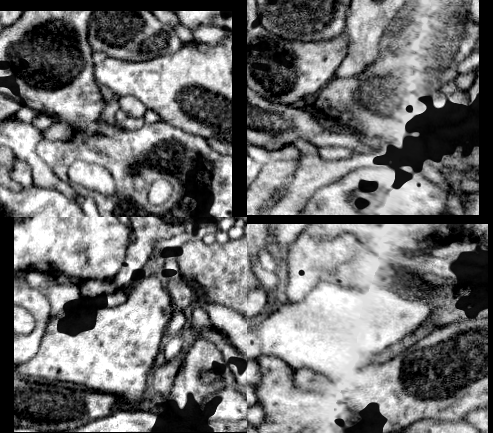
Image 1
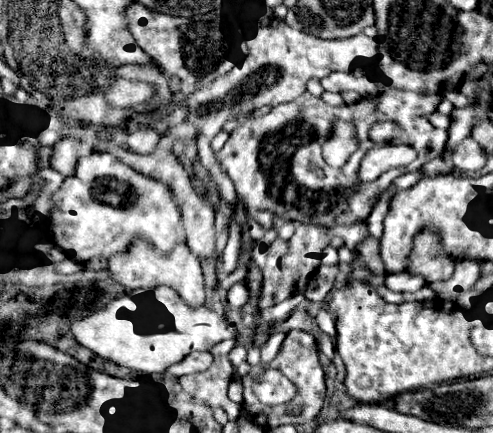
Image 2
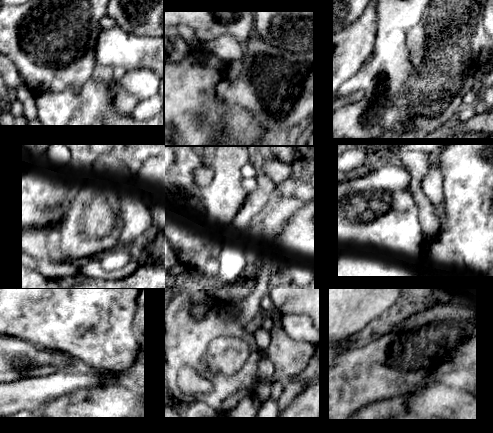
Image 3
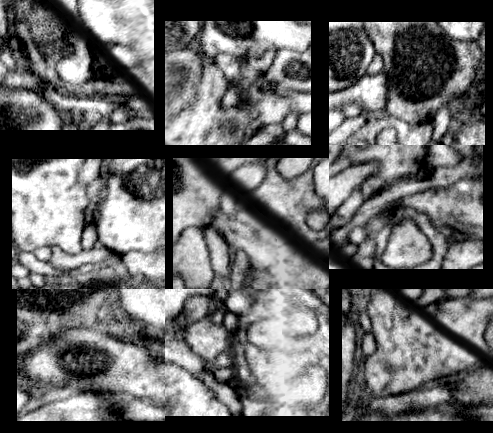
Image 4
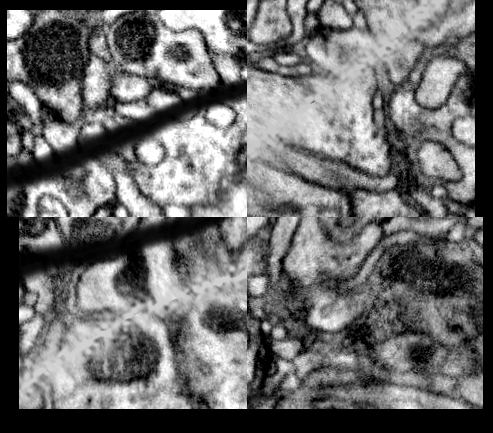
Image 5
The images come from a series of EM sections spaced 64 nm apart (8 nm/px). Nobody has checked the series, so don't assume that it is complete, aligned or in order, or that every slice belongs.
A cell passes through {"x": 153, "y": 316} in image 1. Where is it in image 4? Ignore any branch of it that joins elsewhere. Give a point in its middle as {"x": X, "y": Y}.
{"x": 417, "y": 331}

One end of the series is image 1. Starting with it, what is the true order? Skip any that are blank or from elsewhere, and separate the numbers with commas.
1, 2, 3, 4, 5

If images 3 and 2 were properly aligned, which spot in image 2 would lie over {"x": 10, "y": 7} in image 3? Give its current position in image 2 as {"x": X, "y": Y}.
{"x": 470, "y": 14}

